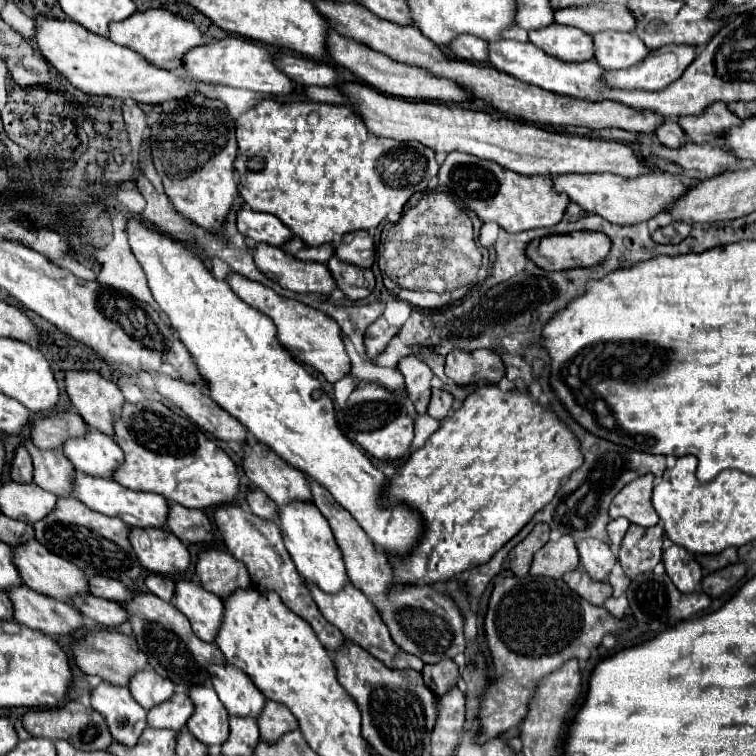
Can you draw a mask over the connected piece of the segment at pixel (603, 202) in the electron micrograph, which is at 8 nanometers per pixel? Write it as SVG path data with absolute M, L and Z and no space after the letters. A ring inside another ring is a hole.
M599 173L599 175L559 175L553 177L553 185L557 191L565 191L571 201L583 207L589 215L601 215L617 225L633 225L641 221L649 221L659 213L669 211L675 199L683 197L687 185L681 183L677 177L669 173L647 173L635 179L617 177L613 173Z

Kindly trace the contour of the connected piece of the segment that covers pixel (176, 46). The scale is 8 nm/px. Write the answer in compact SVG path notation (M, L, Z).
M149 9L143 13L137 11L129 19L121 21L121 23L113 23L113 27L109 31L109 39L117 45L137 51L139 55L143 55L149 63L153 63L157 67L167 67L169 71L183 67L183 55L189 49L201 47L209 41L191 21L177 17L165 9Z

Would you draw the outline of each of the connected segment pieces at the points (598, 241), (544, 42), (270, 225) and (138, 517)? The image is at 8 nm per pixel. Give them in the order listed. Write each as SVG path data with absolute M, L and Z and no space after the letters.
M575 231L567 235L549 235L527 245L525 257L545 271L575 267L593 267L609 253L609 239L601 233Z
M551 23L541 29L529 31L529 41L543 49L545 53L561 61L589 61L593 59L593 39L591 35L575 29Z
M243 207L237 213L237 227L247 239L255 243L267 243L273 247L285 245L295 237L293 231L289 231L289 227L285 227L277 217L253 211L249 207Z
M75 471L71 495L77 501L81 501L83 505L87 505L89 509L103 513L103 515L109 515L109 517L119 517L121 521L125 521L131 527L165 527L169 503L165 497L161 497L157 493L133 491L127 487L121 487L113 479L99 479L99 477L91 477L91 475L85 475L81 471Z

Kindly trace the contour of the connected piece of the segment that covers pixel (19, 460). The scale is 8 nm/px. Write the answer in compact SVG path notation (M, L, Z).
M23 445L15 449L15 457L11 461L11 479L17 483L31 483L33 481L33 465L29 453Z

